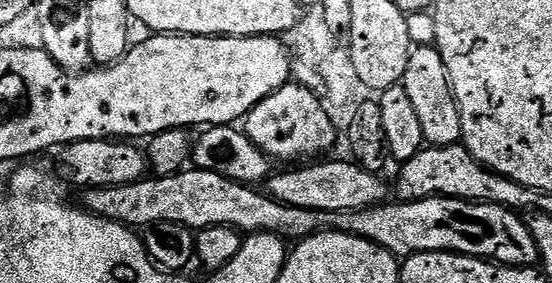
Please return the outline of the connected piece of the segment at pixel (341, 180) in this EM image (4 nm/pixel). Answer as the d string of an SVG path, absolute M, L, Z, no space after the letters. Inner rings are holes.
M324 158L319 162L308 162L303 166L292 166L289 167L292 168L289 172L278 173L279 171L277 171L275 174L269 175L266 181L267 195L271 196L273 200L282 202L286 206L298 206L302 210L310 210L311 212L357 212L363 208L375 208L376 205L385 203L389 199L389 185L387 188L380 181L381 177L377 173L368 172L348 158L345 158L345 160L328 159L332 158Z

